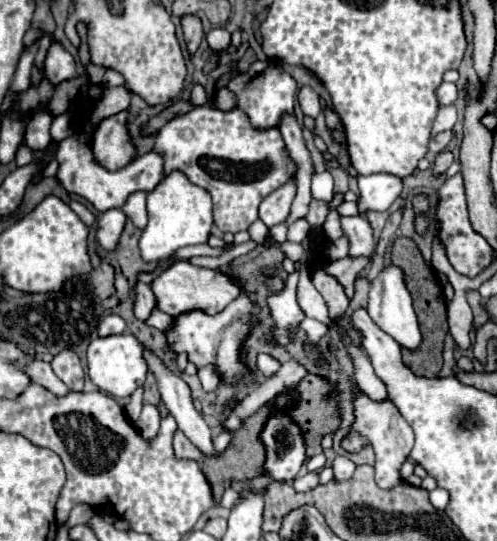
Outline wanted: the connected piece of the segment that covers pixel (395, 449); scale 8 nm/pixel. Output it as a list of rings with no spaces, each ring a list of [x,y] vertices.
[[[357,394],[355,398],[355,424],[349,432],[349,436],[343,440],[343,448],[349,452],[359,450],[367,442],[375,448],[375,482],[383,490],[391,490],[397,484],[401,484],[399,470],[405,464],[411,448],[413,448],[413,430],[405,422],[405,418],[399,414],[397,406],[393,402],[373,402],[365,394]]]

